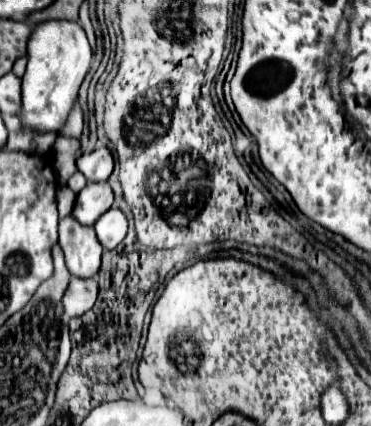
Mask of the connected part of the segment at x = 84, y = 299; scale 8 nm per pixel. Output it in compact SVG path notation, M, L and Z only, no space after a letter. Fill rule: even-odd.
M73 278L71 286L67 288L67 292L63 296L63 306L65 306L67 318L83 316L87 310L91 310L97 300L97 294L99 294L99 286L95 280Z

